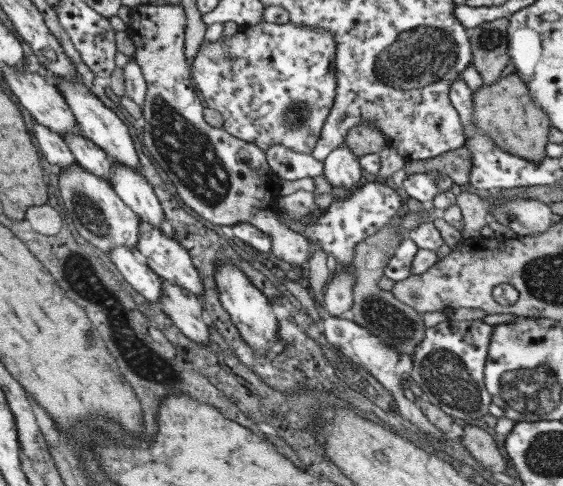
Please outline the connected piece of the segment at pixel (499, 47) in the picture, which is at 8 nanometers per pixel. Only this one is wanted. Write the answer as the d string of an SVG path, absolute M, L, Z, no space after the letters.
M508 19L482 23L470 28L467 33L470 35L473 66L487 86L496 83L510 59L508 56Z

